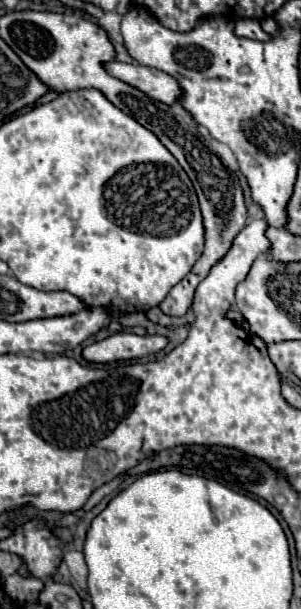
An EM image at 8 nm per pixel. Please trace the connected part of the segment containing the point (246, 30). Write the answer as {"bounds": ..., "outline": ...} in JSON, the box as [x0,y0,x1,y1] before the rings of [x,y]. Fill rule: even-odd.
{"bounds":[235,18,271,40],"outline":[[[241,18],[241,20],[237,20],[235,32],[239,36],[251,38],[251,40],[271,40],[271,34],[263,32],[263,28],[259,26],[257,18]]]}

